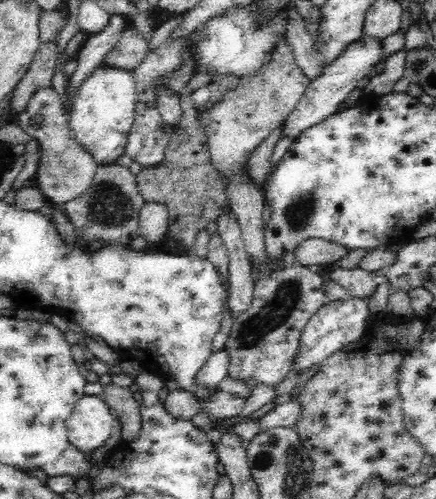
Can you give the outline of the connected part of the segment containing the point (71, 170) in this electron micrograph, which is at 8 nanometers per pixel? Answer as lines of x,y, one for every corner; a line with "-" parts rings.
51,83
40,85
16,118
19,124
40,145
40,160
32,183
48,198
49,203
60,205
70,202
86,192
95,176
98,163
75,142
69,127
69,117
64,115
62,100

